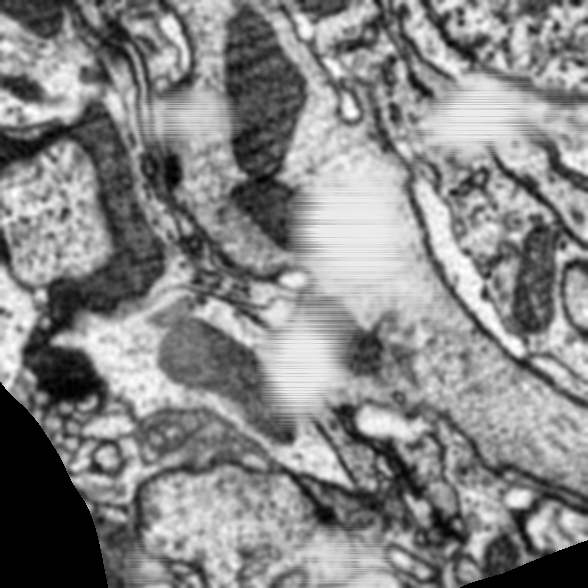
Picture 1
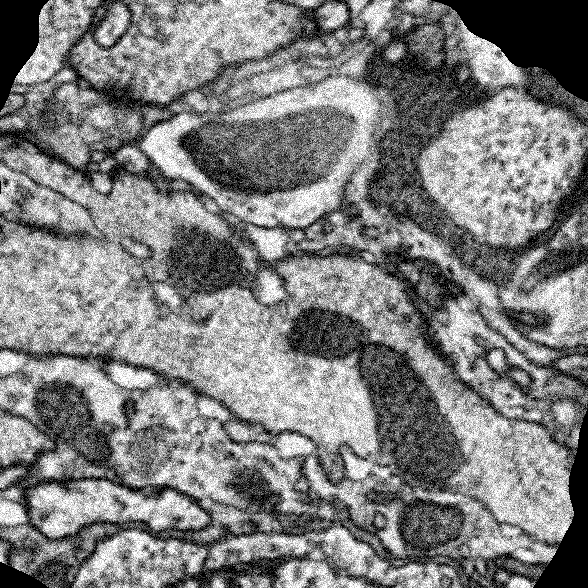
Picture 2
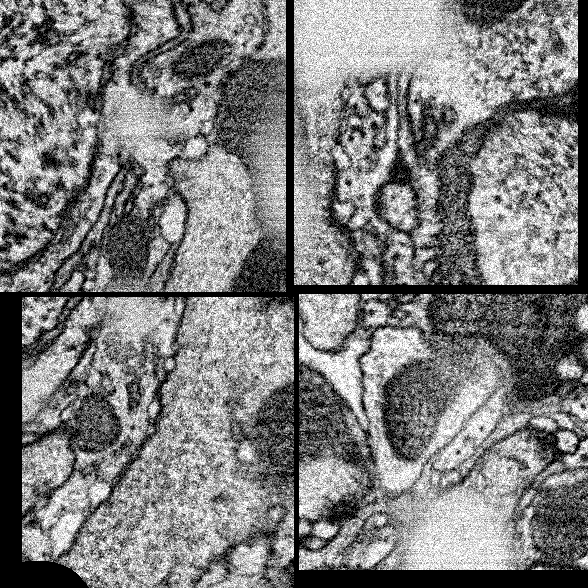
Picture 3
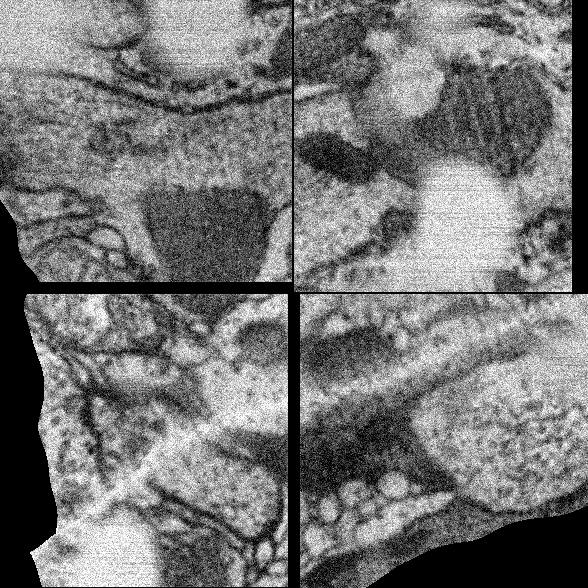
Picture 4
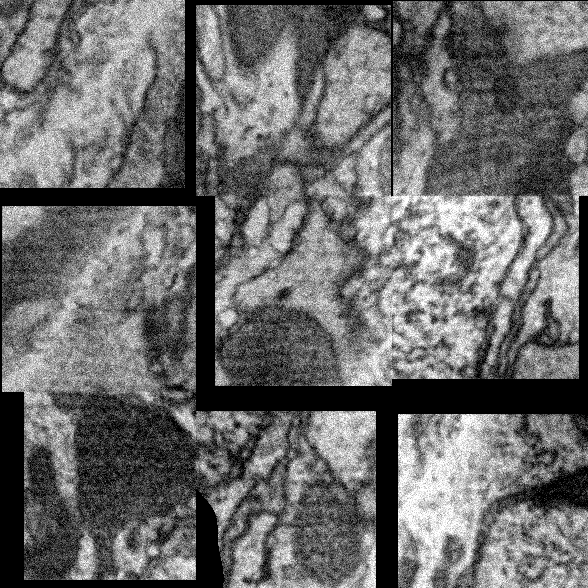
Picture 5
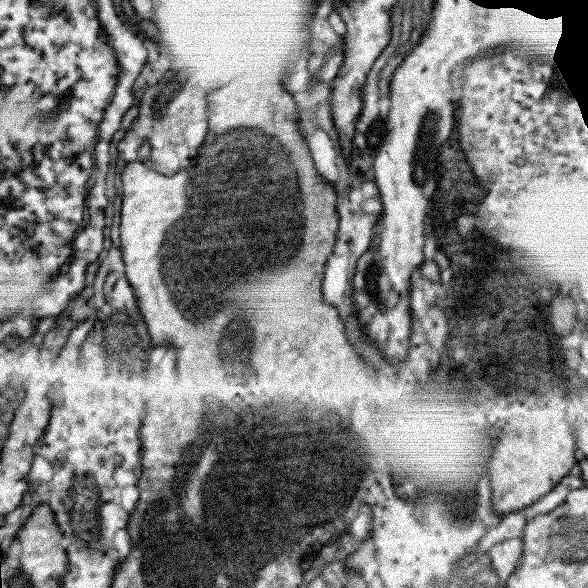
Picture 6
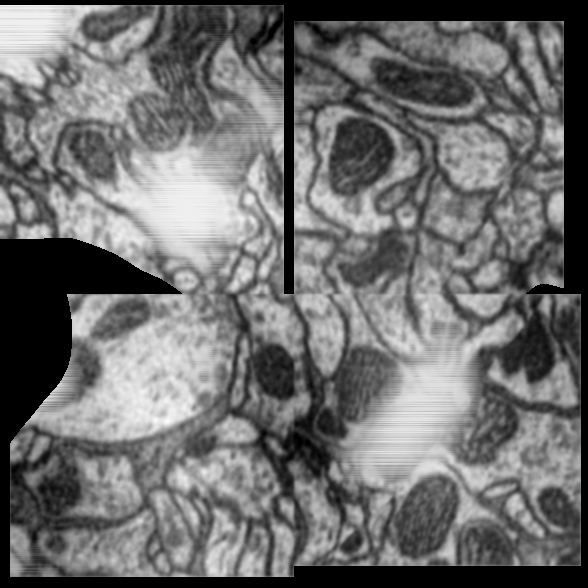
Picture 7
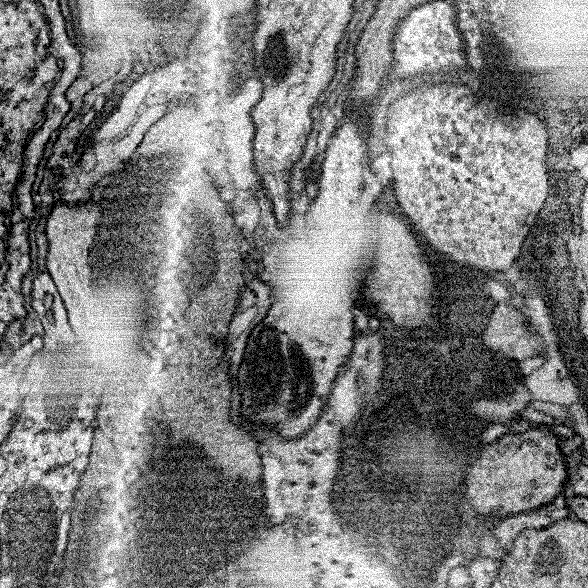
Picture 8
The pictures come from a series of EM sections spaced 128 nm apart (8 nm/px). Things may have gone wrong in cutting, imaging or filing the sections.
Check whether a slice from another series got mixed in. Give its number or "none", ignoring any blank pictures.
7

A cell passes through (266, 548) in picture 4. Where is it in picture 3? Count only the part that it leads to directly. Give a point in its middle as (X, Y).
(565, 441)

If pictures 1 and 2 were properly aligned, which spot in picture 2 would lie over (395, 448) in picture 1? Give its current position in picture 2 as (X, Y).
(117, 196)

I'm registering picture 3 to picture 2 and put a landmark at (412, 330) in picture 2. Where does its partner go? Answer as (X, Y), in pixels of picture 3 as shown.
(337, 195)

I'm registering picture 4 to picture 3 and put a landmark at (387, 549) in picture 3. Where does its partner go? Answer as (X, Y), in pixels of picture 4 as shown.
(127, 335)

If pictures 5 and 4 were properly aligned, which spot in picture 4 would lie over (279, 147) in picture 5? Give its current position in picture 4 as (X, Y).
(183, 409)

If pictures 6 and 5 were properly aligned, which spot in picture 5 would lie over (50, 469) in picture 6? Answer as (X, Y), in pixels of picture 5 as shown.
(71, 56)

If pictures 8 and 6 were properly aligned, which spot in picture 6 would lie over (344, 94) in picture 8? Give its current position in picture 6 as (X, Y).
(406, 54)

